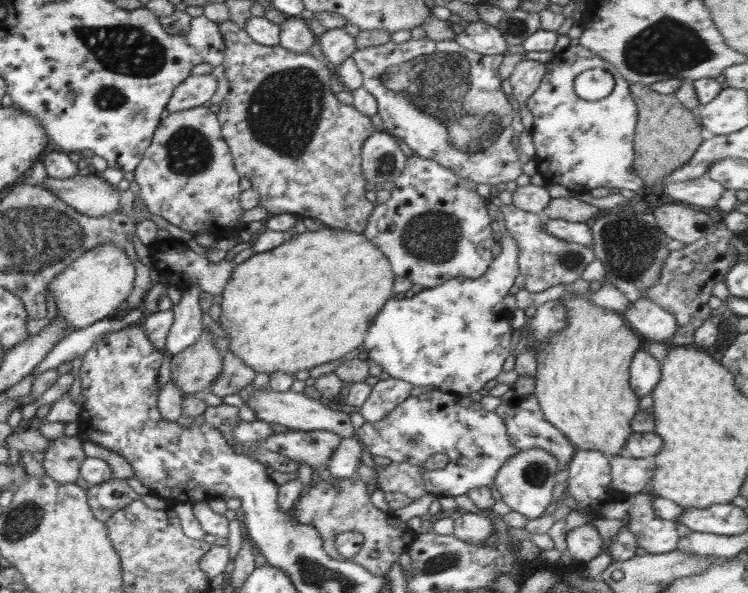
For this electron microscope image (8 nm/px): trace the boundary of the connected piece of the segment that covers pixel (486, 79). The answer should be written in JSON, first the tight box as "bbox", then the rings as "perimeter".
{"bbox":[351,37,524,185],"perimeter":[[[426,37],[399,44],[390,40],[378,46],[357,48],[351,57],[362,73],[362,87],[377,100],[377,113],[383,120],[381,129],[397,140],[402,139],[415,154],[434,160],[477,185],[508,183],[523,174],[524,158],[512,145],[516,132],[511,122],[516,105],[500,86],[498,68],[503,54],[478,54],[460,46],[455,39],[435,41]]]}

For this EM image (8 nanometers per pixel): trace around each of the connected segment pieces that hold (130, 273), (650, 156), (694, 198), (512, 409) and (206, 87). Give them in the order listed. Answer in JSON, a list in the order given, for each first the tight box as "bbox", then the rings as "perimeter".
[{"bbox":[48,242,135,329],"perimeter":[[[105,242],[85,252],[48,284],[48,294],[54,297],[57,316],[76,329],[113,316],[134,290],[135,267],[124,253],[122,245]]]},{"bbox":[629,83,703,187],"perimeter":[[[629,83],[629,89],[637,108],[637,123],[633,138],[635,154],[633,167],[636,175],[644,181],[646,187],[657,187],[664,182],[666,176],[672,174],[672,171],[680,170],[684,164],[688,164],[694,158],[694,153],[703,141],[700,135],[702,124],[696,118],[694,111],[686,108],[674,95],[663,95],[652,90],[649,85],[638,83]]]},{"bbox":[661,175,724,209],"perimeter":[[[704,175],[688,181],[670,183],[661,191],[672,198],[673,203],[692,204],[710,209],[717,206],[724,190],[722,184]]]},{"bbox":[494,394,576,471],"perimeter":[[[534,394],[513,397],[508,401],[504,400],[494,412],[504,421],[508,438],[518,450],[530,450],[531,448],[547,450],[558,461],[558,471],[566,470],[567,464],[572,460],[576,448],[568,439],[562,436],[560,430],[557,430],[553,424],[550,424],[544,418]]]},{"bbox":[166,74,218,113],"perimeter":[[[211,74],[190,75],[176,86],[166,105],[166,110],[174,113],[202,106],[214,96],[217,84],[218,81]]]}]

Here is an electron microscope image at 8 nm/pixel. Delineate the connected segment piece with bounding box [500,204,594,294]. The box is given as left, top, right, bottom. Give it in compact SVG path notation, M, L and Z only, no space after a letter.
M514 204L502 205L500 212L501 216L504 216L507 234L516 241L519 274L524 276L524 289L528 292L536 294L536 292L544 292L544 290L558 285L572 286L575 280L581 278L582 269L594 259L591 248L560 240L560 238L544 232L541 214L525 212Z

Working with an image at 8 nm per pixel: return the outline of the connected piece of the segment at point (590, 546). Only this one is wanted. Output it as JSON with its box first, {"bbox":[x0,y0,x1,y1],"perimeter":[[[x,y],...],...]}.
{"bbox":[565,524,603,566],"perimeter":[[[589,524],[572,529],[565,535],[566,546],[574,562],[583,566],[603,550],[603,538]]]}

